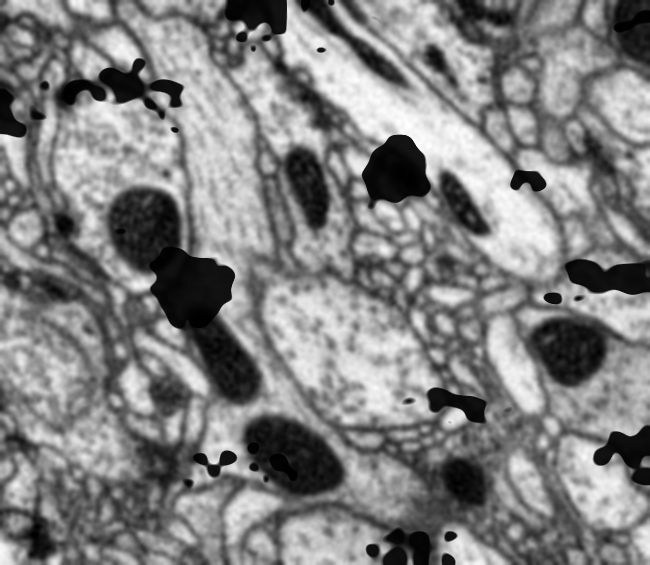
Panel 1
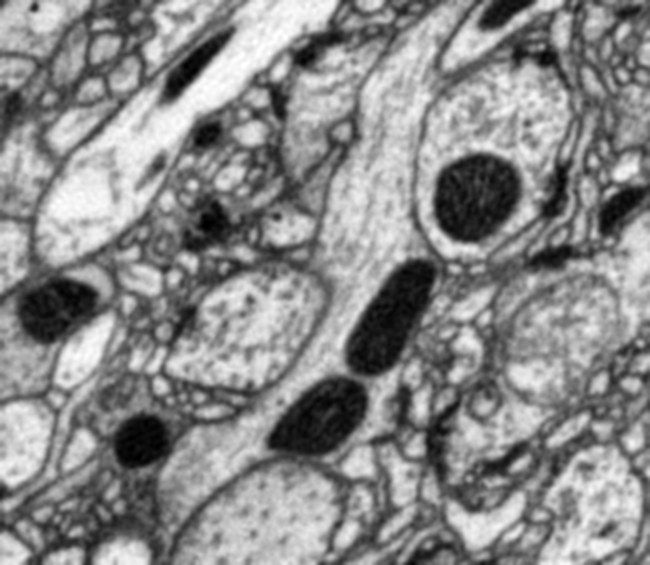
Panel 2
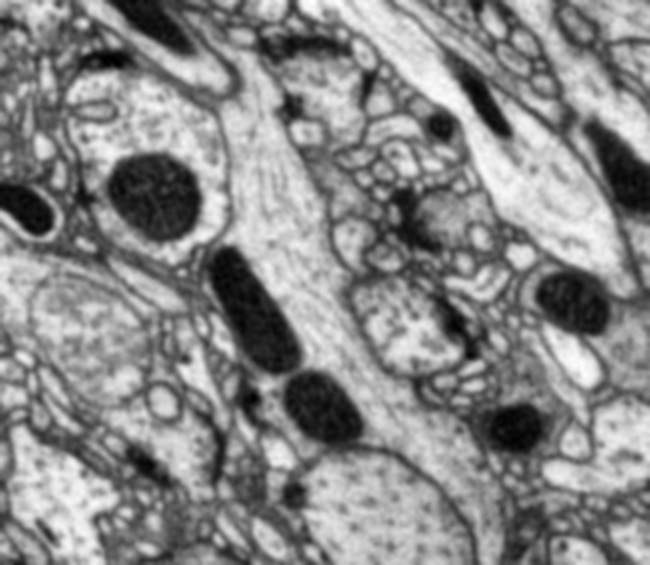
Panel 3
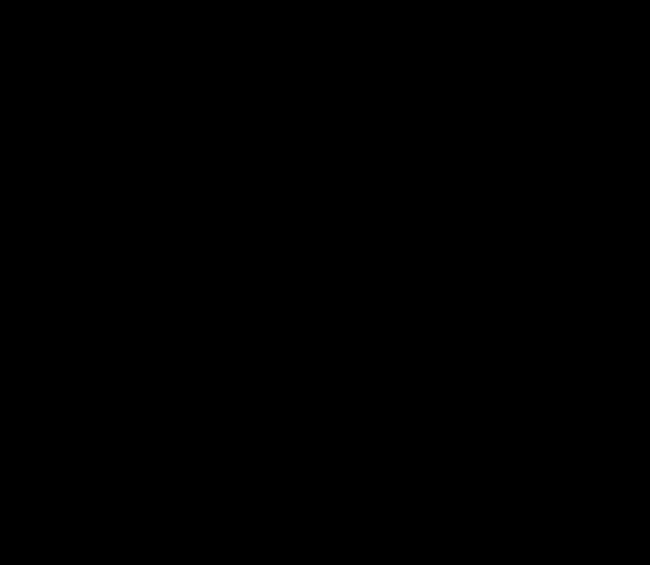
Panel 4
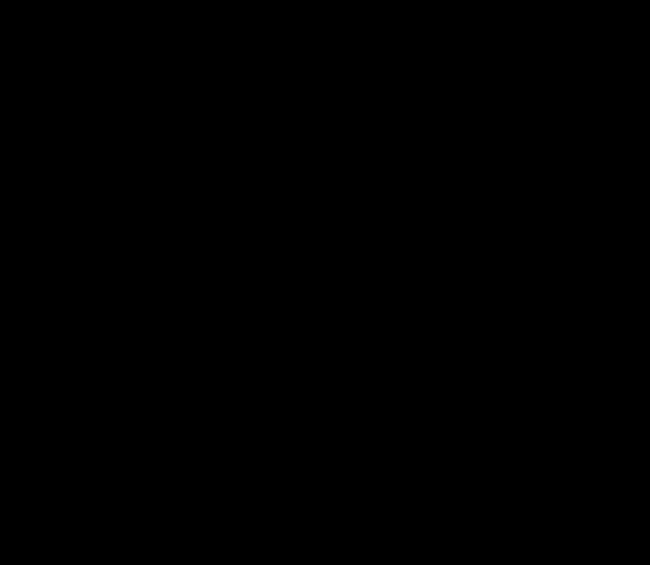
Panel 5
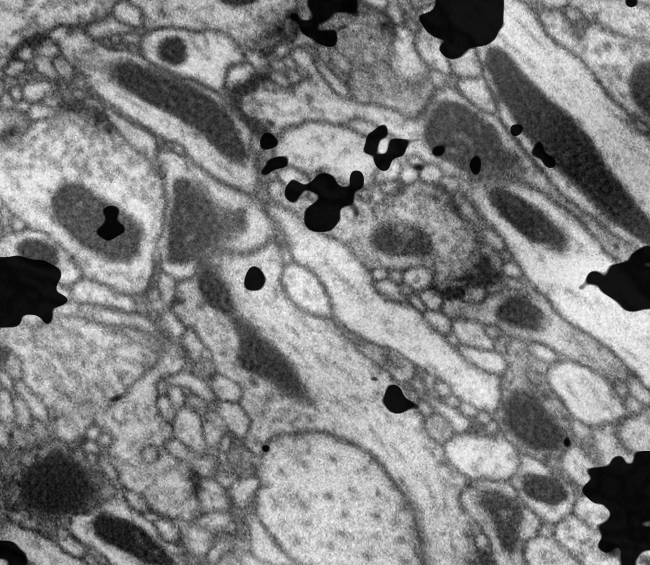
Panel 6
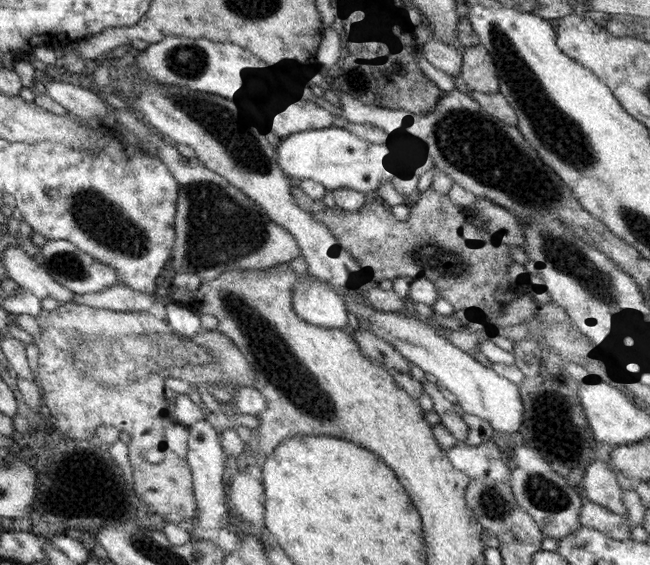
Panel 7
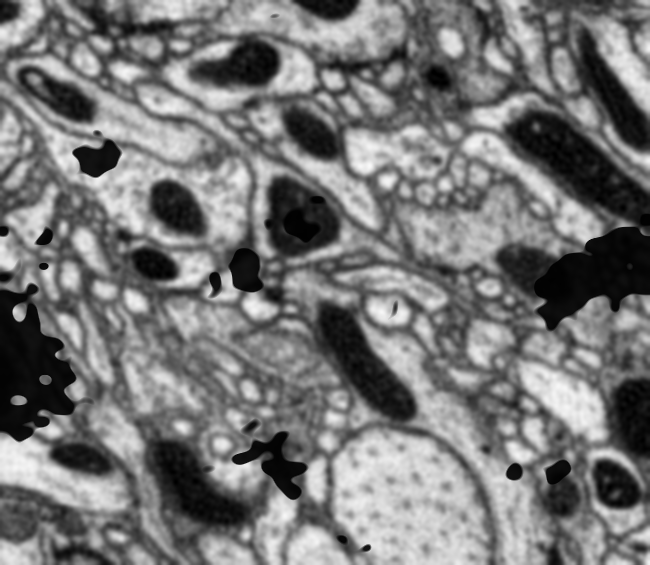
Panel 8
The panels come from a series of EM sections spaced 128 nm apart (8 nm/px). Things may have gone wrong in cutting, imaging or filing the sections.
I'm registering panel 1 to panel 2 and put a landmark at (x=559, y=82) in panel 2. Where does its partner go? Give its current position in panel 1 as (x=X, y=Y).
(x=56, y=113)

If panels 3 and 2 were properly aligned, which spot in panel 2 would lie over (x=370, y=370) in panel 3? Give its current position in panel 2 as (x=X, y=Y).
(x=275, y=375)

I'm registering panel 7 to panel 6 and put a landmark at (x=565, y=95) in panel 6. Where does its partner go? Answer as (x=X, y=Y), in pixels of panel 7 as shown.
(x=584, y=107)

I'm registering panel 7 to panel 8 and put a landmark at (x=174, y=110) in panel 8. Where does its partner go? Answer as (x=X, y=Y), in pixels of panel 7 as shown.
(x=96, y=118)

